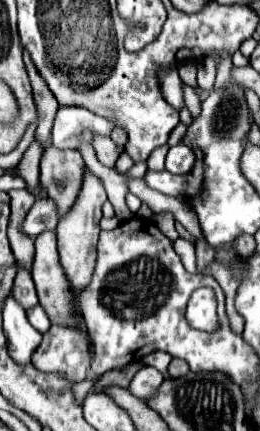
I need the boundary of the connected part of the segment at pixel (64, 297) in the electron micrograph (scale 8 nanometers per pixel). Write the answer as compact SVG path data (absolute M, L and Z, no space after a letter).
M50 230L36 236L32 278L40 304L48 312L50 322L76 324L82 328L82 332L86 332L84 322L74 316L74 308L70 308L70 288L66 290L66 276L62 272L56 252L56 234Z

